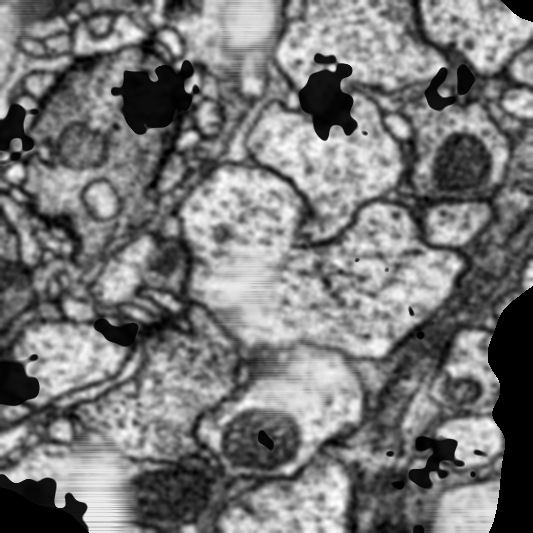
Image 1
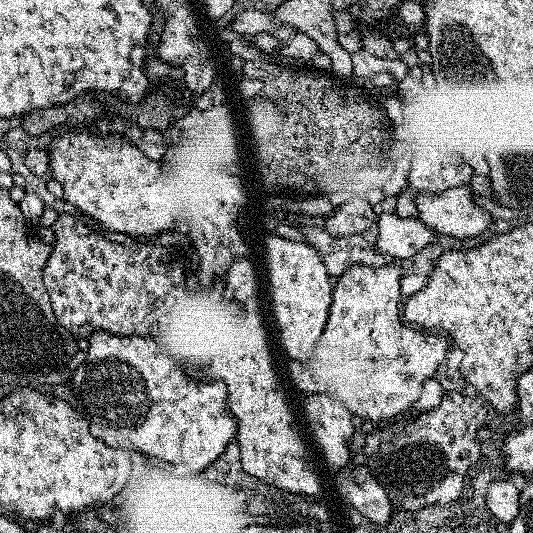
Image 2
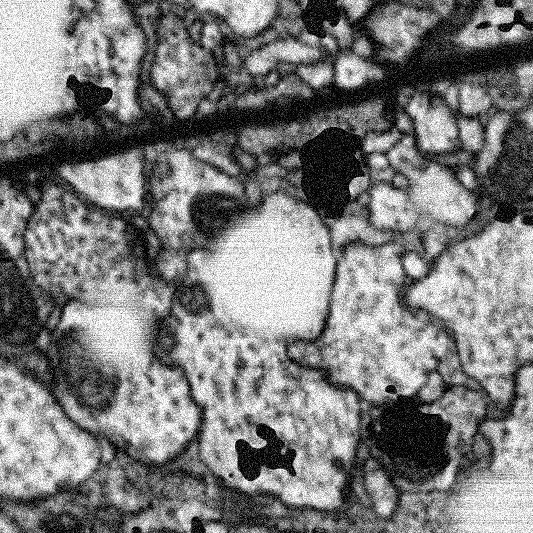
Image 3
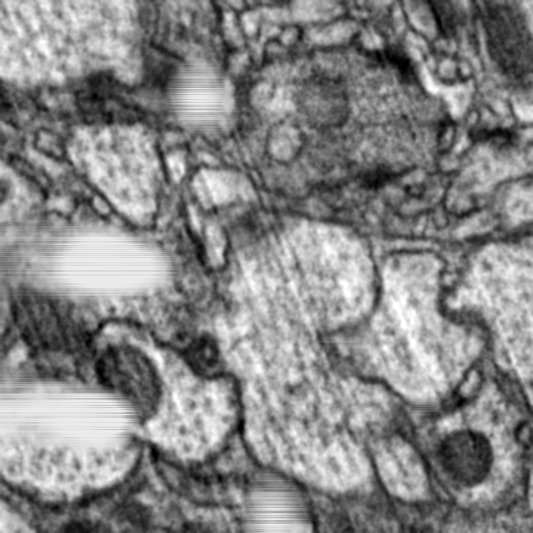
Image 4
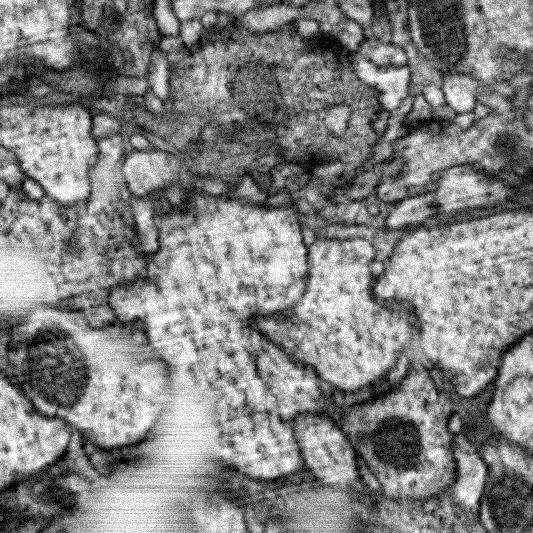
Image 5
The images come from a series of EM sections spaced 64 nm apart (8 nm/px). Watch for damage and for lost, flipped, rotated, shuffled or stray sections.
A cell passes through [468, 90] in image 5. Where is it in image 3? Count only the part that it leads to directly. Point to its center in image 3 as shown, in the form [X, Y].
[473, 101]

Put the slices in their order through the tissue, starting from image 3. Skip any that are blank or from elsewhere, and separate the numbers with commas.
3, 2, 1, 4, 5

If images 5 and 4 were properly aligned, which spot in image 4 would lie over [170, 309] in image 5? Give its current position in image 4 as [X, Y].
[238, 323]

